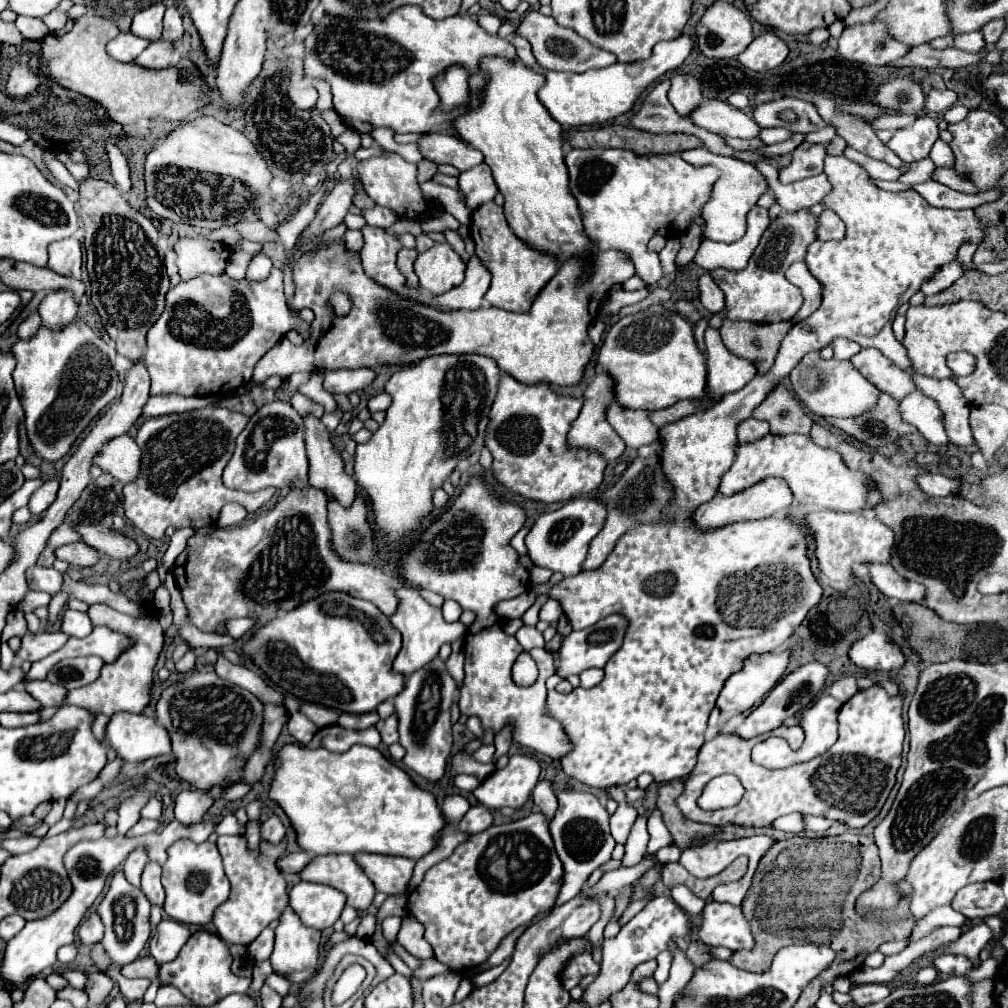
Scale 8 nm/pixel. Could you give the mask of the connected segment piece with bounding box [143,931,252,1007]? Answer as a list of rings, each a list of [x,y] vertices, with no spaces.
[[[198,931],[188,939],[188,943],[182,947],[180,955],[174,961],[160,965],[160,973],[150,983],[143,1001],[154,1001],[157,994],[156,989],[158,991],[160,985],[176,987],[184,997],[192,1001],[192,1005],[200,1005],[200,1007],[210,1007],[230,993],[246,993],[252,979],[236,977],[230,971],[230,965],[232,965],[232,955],[230,955],[228,945],[220,937],[210,935],[208,931]]]

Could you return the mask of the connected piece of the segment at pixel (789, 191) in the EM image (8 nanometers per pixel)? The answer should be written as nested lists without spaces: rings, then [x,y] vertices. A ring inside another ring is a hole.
[[[757,161],[753,164],[766,177],[769,189],[772,189],[776,197],[776,203],[788,213],[794,213],[798,209],[810,209],[812,205],[822,203],[822,199],[832,189],[825,173],[784,184],[778,180],[778,170],[770,162]]]

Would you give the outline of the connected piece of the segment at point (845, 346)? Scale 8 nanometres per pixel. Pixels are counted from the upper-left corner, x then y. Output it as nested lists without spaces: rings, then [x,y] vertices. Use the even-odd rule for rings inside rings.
[[[836,339],[832,345],[834,345],[834,357],[836,359],[850,359],[862,349],[856,341],[850,341],[850,339]]]

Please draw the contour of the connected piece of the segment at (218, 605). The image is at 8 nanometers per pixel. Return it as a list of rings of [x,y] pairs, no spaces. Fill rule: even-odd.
[[[290,489],[290,493],[274,505],[274,509],[260,519],[230,529],[216,529],[210,537],[192,535],[188,539],[188,559],[184,563],[184,575],[176,575],[176,583],[188,609],[188,621],[200,631],[212,633],[224,619],[232,617],[256,617],[276,615],[278,611],[290,611],[308,599],[314,599],[326,591],[346,591],[352,597],[374,603],[386,617],[398,609],[396,591],[402,583],[384,573],[378,567],[362,563],[344,563],[330,549],[330,529],[326,521],[326,495],[320,489]]]

